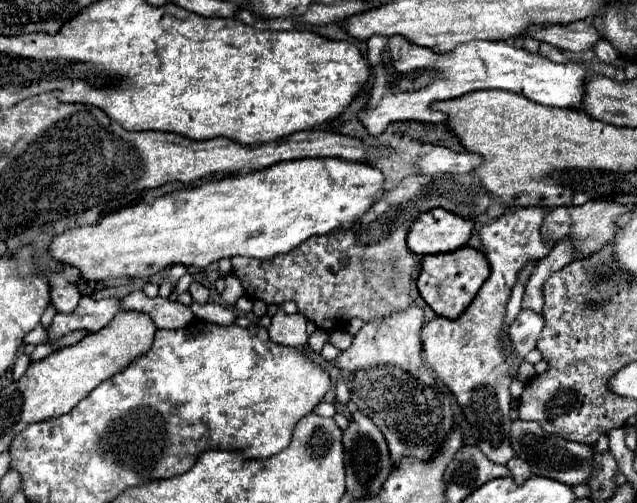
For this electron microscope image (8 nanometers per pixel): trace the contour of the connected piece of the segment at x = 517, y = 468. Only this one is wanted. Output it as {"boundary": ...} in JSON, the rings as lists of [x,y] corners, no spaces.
{"boundary":[[[512,458],[506,466],[508,466],[508,470],[510,470],[512,478],[516,480],[516,484],[524,484],[524,482],[532,476],[530,466],[528,466],[524,460],[520,460],[520,458]]]}

